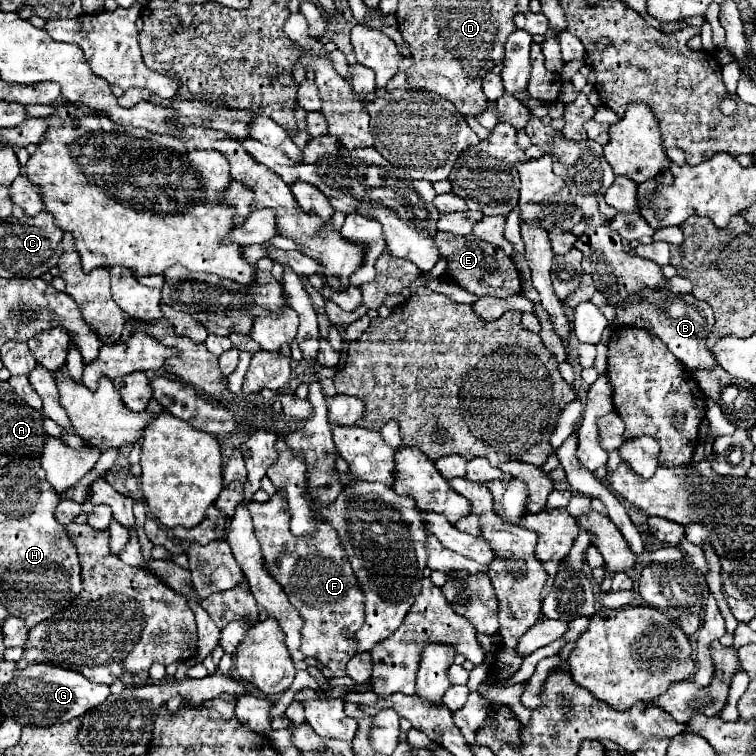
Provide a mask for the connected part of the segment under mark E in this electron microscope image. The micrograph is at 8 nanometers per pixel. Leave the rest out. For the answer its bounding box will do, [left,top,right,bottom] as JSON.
[435,231,521,297]

